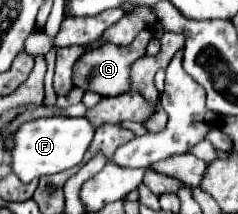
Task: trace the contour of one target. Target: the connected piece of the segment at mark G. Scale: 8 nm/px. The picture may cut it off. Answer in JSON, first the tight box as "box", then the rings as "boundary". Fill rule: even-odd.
{"box":[73,30,151,96],"boundary":[[[143,30],[141,34],[135,36],[135,40],[129,46],[115,46],[115,44],[103,44],[97,50],[87,50],[79,62],[75,62],[73,68],[73,84],[83,90],[93,90],[101,96],[113,96],[121,94],[125,90],[131,90],[129,82],[129,68],[131,64],[145,54],[145,46],[151,40],[151,30]]]}

